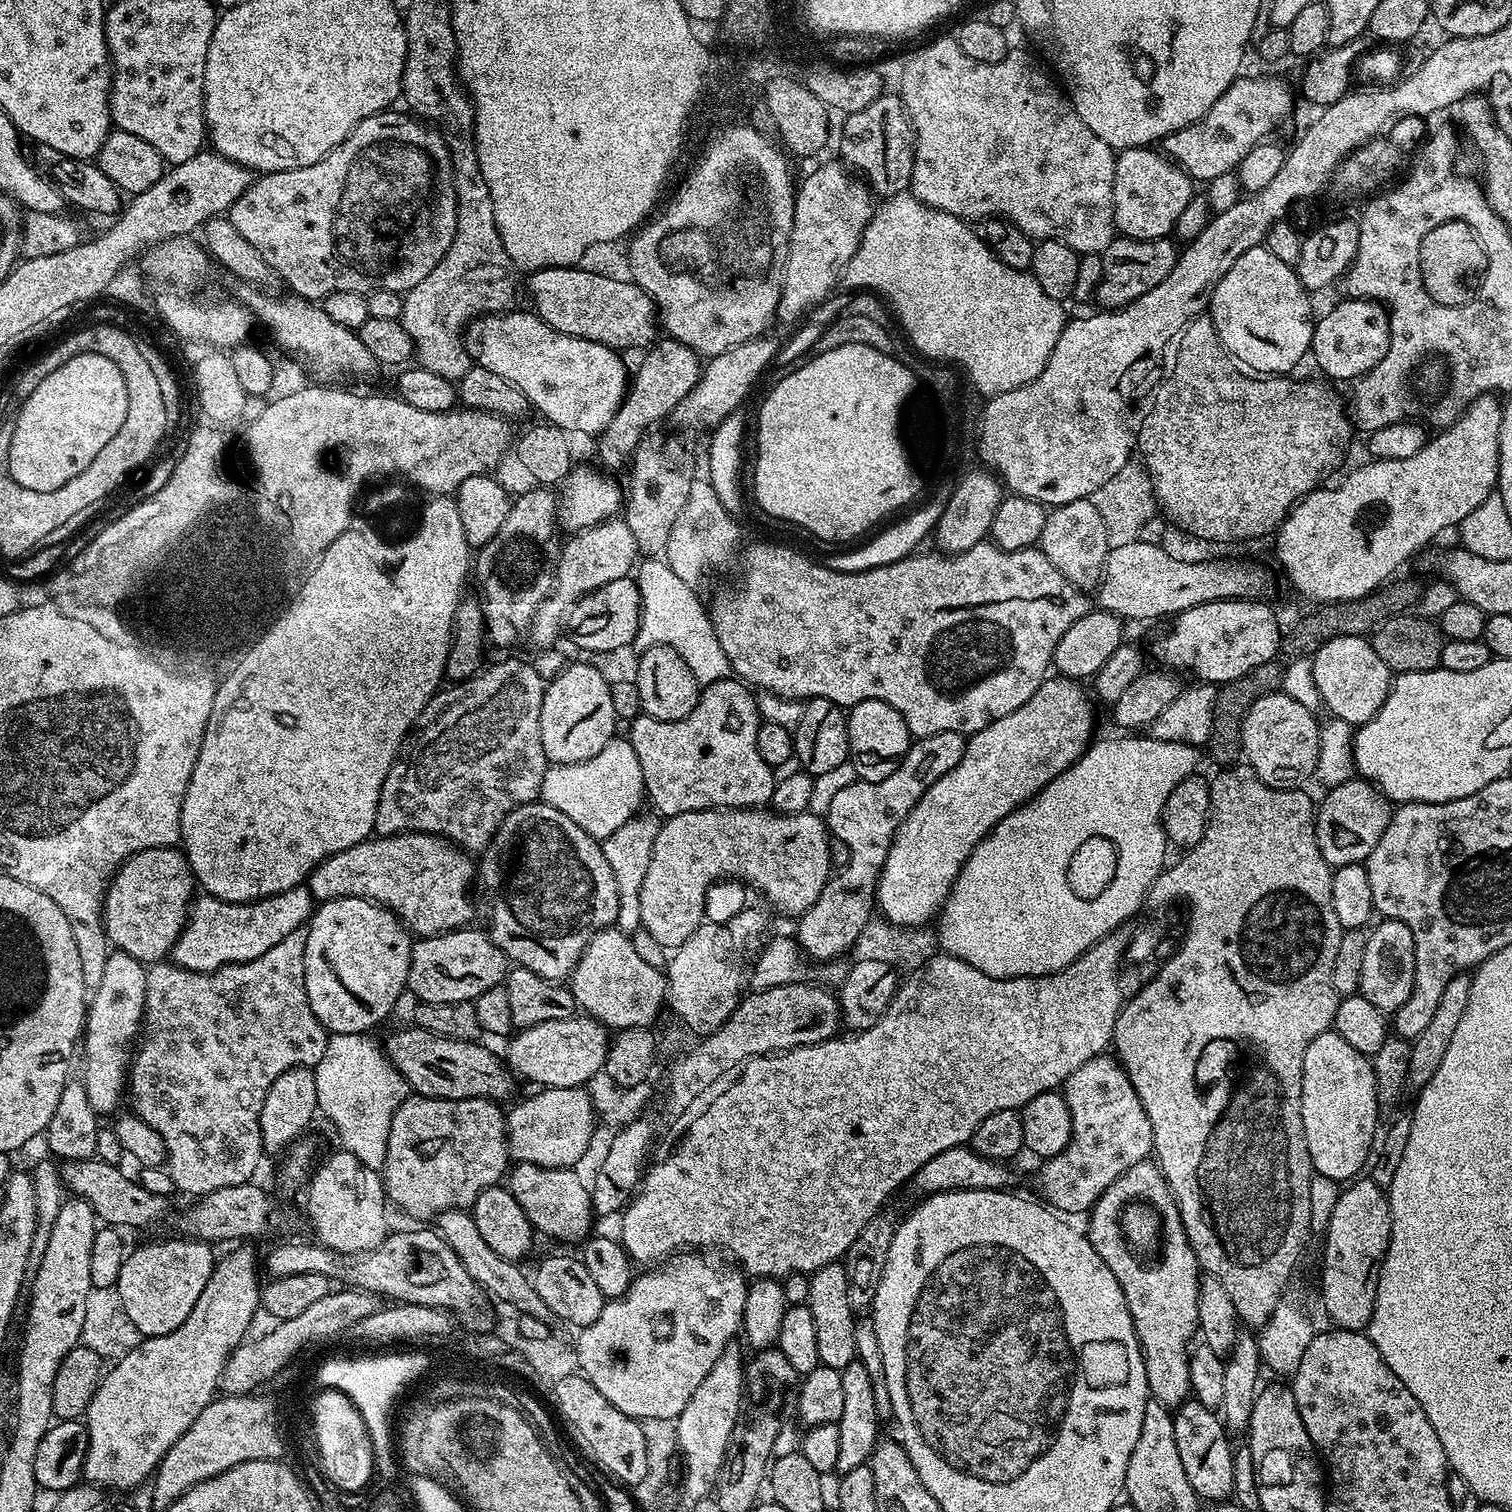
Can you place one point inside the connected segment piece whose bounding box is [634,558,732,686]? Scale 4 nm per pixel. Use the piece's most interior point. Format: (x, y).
(672, 614)

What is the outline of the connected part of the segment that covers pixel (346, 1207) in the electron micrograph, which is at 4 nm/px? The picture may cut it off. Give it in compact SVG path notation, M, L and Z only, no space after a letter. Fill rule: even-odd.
M335 1151L317 1163L306 1185L308 1216L316 1231L315 1239L326 1245L331 1252L345 1256L367 1254L374 1251L390 1231L384 1181L380 1172L362 1166L354 1154Z

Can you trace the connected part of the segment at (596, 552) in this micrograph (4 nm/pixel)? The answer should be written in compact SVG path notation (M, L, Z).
M613 518L611 520L603 520L602 523L596 524L592 528L584 528L578 533L569 535L567 537L568 541L563 541L562 544L562 551L556 561L556 579L554 581L554 591L549 595L547 600L543 600L542 603L540 603L540 608L538 611L534 614L532 618L532 622L530 625L530 633L532 632L532 640L536 644L536 646L552 646L555 644L552 644L556 640L556 635L559 634L560 628L562 632L562 625L565 623L566 620L566 613L569 608L572 607L573 604L576 603L577 600L580 599L581 596L584 595L586 592L593 592L594 590L598 590L602 586L606 586L606 582L614 582L614 578L622 578L623 576L629 575L633 571L634 565L637 563L638 560L638 553L636 551L636 543L634 542L634 534L630 530L630 526L626 526L626 522L623 518Z

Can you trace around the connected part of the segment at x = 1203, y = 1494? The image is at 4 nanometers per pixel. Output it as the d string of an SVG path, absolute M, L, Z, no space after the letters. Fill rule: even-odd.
M1189 1398L1175 1409L1172 1421L1178 1458L1182 1458L1182 1470L1186 1470L1190 1486L1194 1486L1201 1501L1227 1501L1234 1486L1234 1444L1224 1429L1223 1419L1213 1409L1202 1406L1202 1402Z

